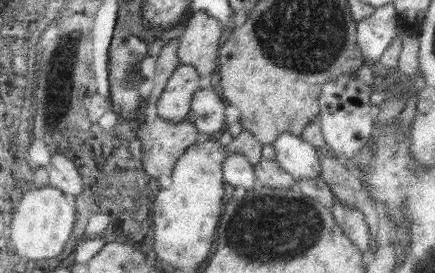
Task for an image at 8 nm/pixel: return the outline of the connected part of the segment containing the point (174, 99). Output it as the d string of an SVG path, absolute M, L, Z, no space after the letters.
M180 64L168 78L157 103L157 115L167 122L183 122L191 110L191 99L199 90L200 75L194 66Z

